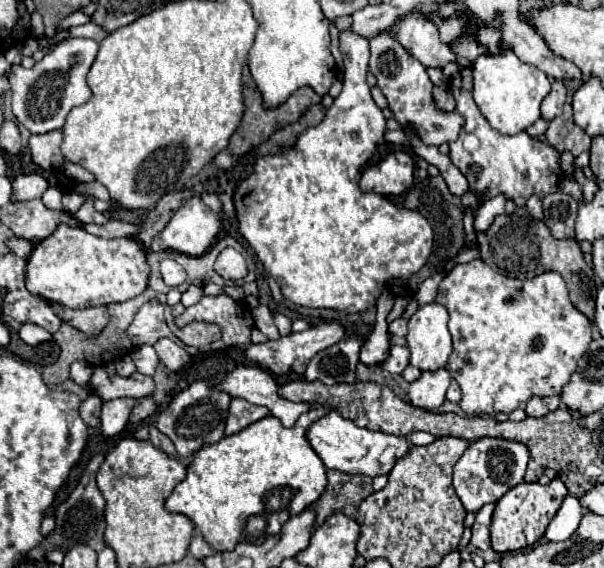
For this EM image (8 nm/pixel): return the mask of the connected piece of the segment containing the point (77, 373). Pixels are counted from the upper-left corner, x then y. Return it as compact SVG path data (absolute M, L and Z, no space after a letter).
M74 362L72 364L72 368L70 368L70 372L72 372L72 380L76 382L76 384L88 384L88 380L90 380L90 376L92 376L92 366L88 364L88 362Z

